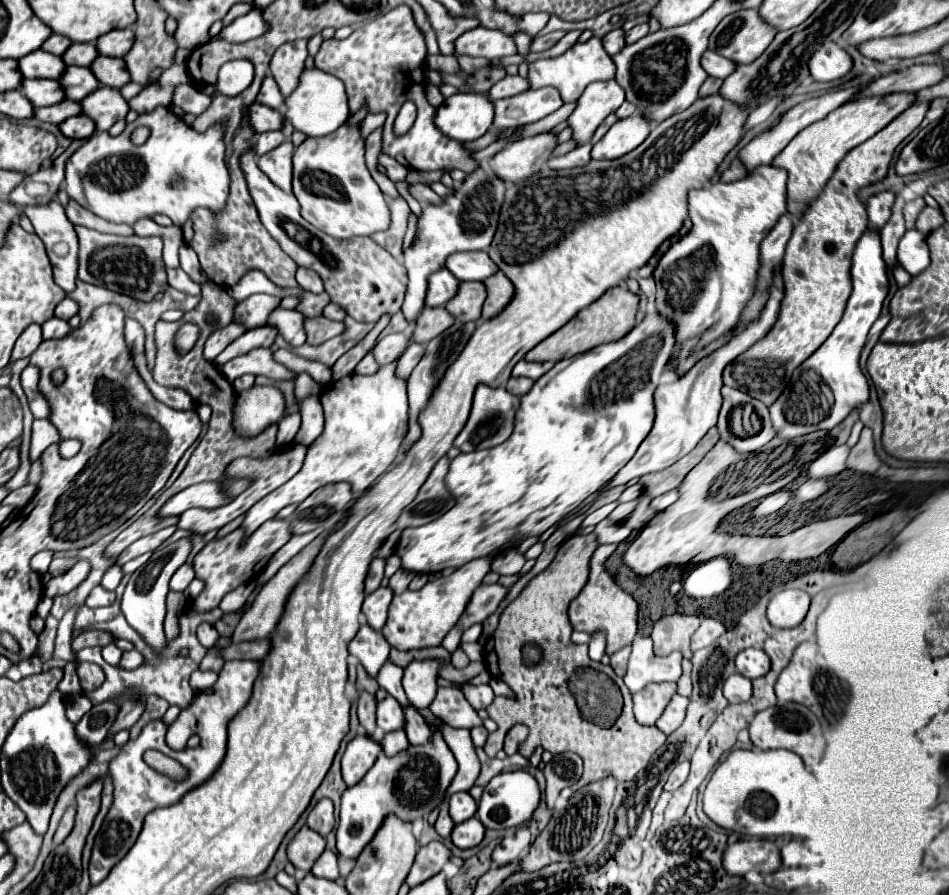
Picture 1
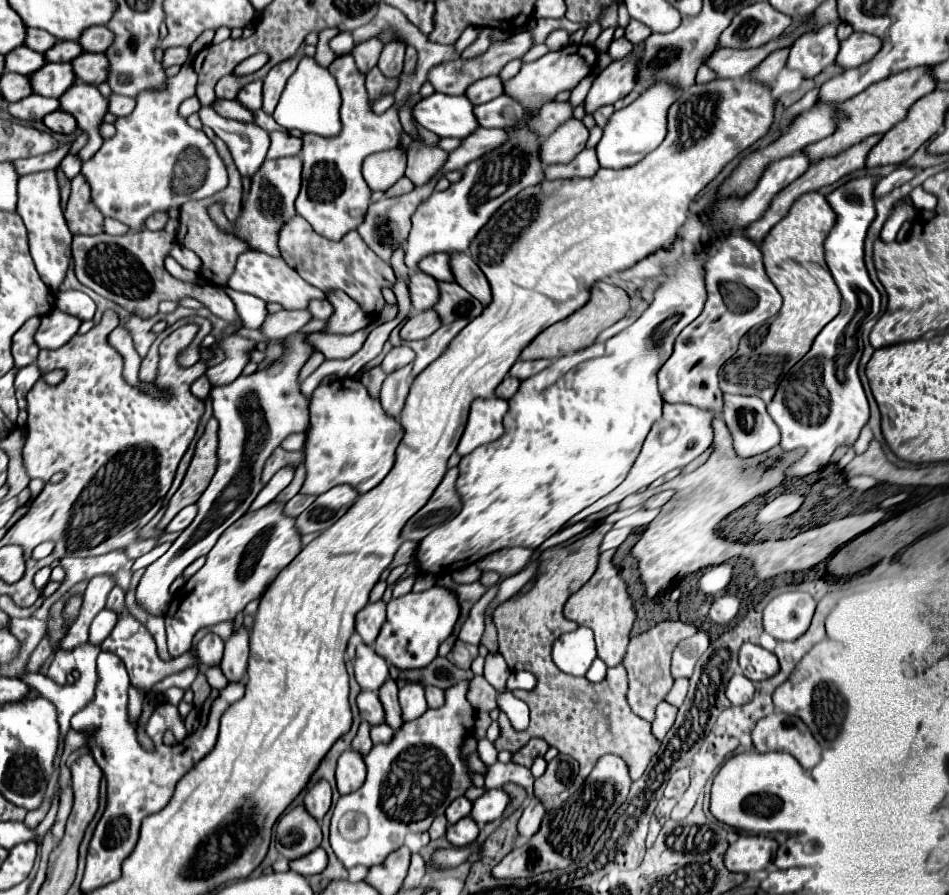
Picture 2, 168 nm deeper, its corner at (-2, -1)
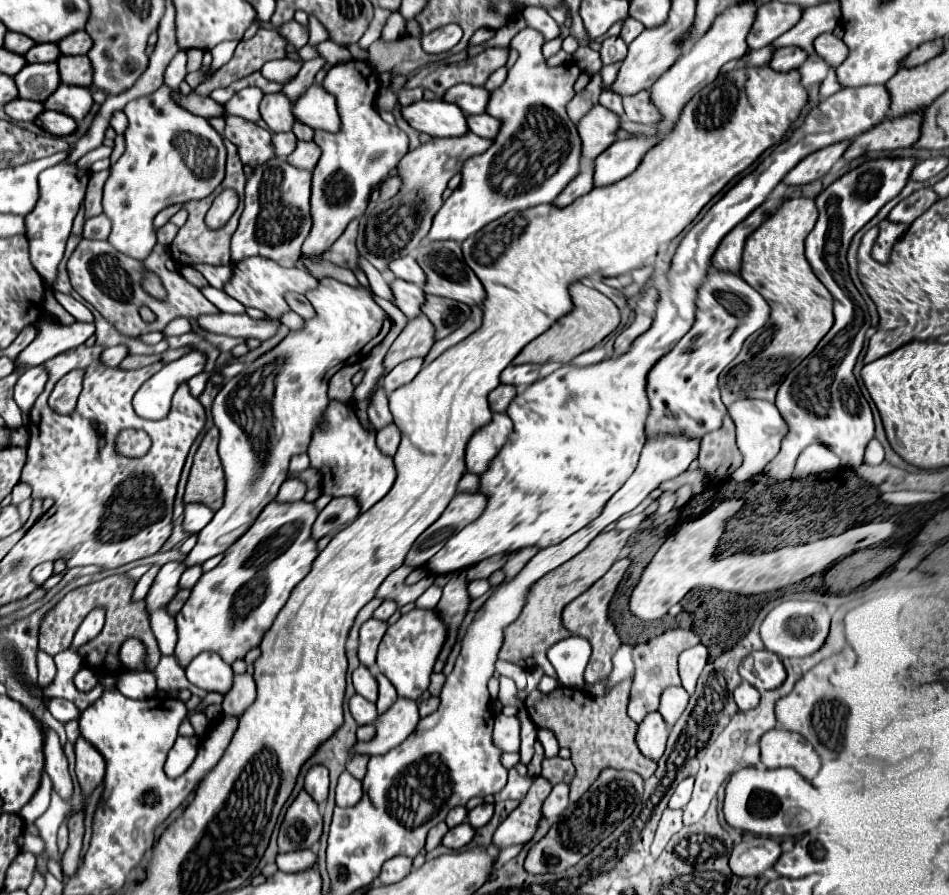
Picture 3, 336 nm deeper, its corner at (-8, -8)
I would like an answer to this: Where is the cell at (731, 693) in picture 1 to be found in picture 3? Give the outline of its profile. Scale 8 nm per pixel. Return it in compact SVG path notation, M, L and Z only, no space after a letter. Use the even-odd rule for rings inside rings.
M743 681L743 683L733 691L733 697L735 697L735 703L737 703L737 707L739 707L741 711L753 709L753 707L757 707L757 703L759 703L759 691L757 691L753 685L749 685L747 681Z

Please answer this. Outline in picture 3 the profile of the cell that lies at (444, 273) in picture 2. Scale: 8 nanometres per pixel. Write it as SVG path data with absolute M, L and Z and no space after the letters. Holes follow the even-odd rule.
M401 257L401 259L395 259L393 263L389 263L389 269L405 279L405 281L411 281L411 283L417 283L417 285L425 285L425 273L421 271L421 267L417 267L417 261L413 257Z

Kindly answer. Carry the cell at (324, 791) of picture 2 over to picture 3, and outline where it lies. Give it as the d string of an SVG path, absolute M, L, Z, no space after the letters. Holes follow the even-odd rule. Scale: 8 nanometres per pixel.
M323 765L313 767L305 777L305 791L313 797L317 805L323 805L329 797L329 773Z

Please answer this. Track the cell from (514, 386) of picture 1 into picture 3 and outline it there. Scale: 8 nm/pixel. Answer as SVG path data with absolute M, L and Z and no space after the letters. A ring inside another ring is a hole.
M499 385L497 389L493 389L493 391L489 393L489 407L491 407L493 411L505 413L507 407L509 407L509 403L513 401L515 393L517 393L517 389L515 389L513 385Z

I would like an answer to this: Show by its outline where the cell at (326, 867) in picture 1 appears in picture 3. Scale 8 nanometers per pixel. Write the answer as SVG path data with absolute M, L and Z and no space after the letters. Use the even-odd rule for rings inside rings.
M311 849L293 851L293 853L279 853L277 855L277 867L285 873L307 871L309 867L315 867L315 865L317 865L317 855Z

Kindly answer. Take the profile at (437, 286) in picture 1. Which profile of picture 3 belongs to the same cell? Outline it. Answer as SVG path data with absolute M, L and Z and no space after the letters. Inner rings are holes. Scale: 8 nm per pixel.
M395 279L391 283L391 289L395 293L395 305L409 317L421 315L421 303L425 303L425 291L421 291L415 283L405 283L403 279Z

